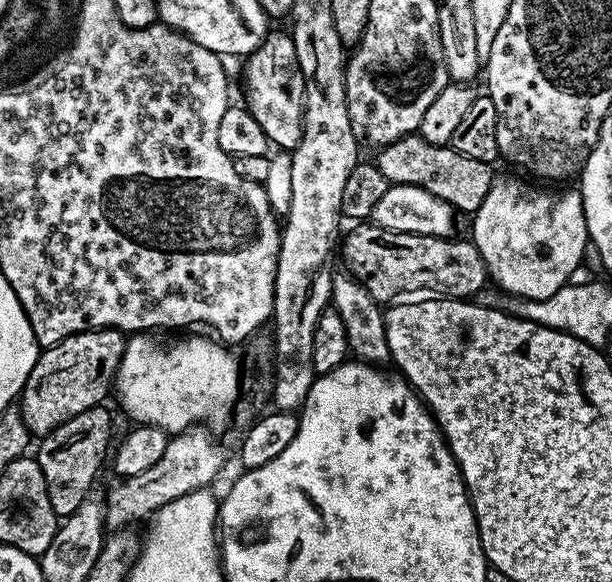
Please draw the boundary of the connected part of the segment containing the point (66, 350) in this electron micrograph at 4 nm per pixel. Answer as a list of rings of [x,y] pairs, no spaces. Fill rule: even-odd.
[[[104,327],[72,335],[54,347],[44,348],[38,354],[35,369],[31,369],[31,377],[27,377],[19,396],[19,410],[30,436],[47,436],[59,429],[63,421],[71,421],[71,417],[79,417],[79,413],[87,409],[102,406],[114,390],[126,342],[126,332]]]

